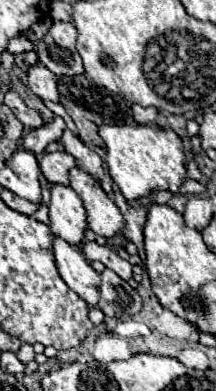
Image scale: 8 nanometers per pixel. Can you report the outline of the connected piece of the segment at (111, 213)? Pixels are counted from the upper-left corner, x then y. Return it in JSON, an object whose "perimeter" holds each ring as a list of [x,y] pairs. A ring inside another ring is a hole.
{"perimeter":[[[73,167],[69,171],[69,181],[71,181],[73,191],[81,197],[81,201],[85,205],[87,227],[95,235],[103,235],[105,239],[115,237],[125,227],[125,219],[123,219],[121,211],[117,209],[117,205],[79,167]]]}

